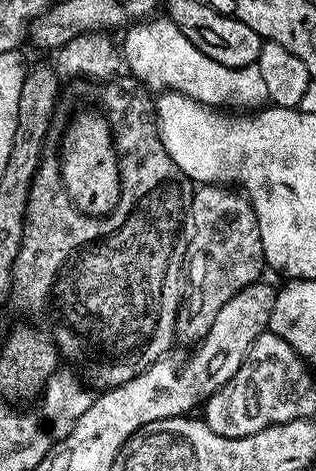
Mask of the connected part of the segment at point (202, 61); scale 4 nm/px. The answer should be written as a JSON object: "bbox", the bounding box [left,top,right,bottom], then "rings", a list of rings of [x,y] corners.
{"bbox":[123,18,268,110],"rings":[[[168,18],[150,19],[132,25],[124,33],[123,64],[142,84],[153,90],[168,90],[191,97],[201,104],[225,106],[221,104],[239,104],[245,110],[257,110],[268,101],[267,85],[263,83],[263,74],[257,67],[228,68],[215,58],[207,58]]]}

